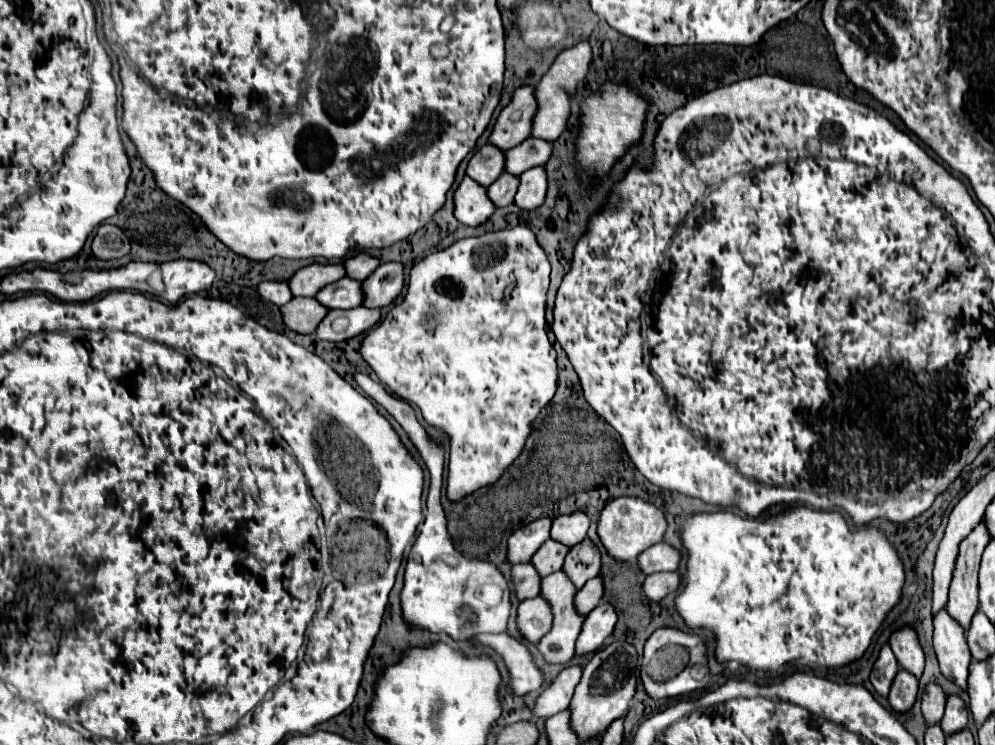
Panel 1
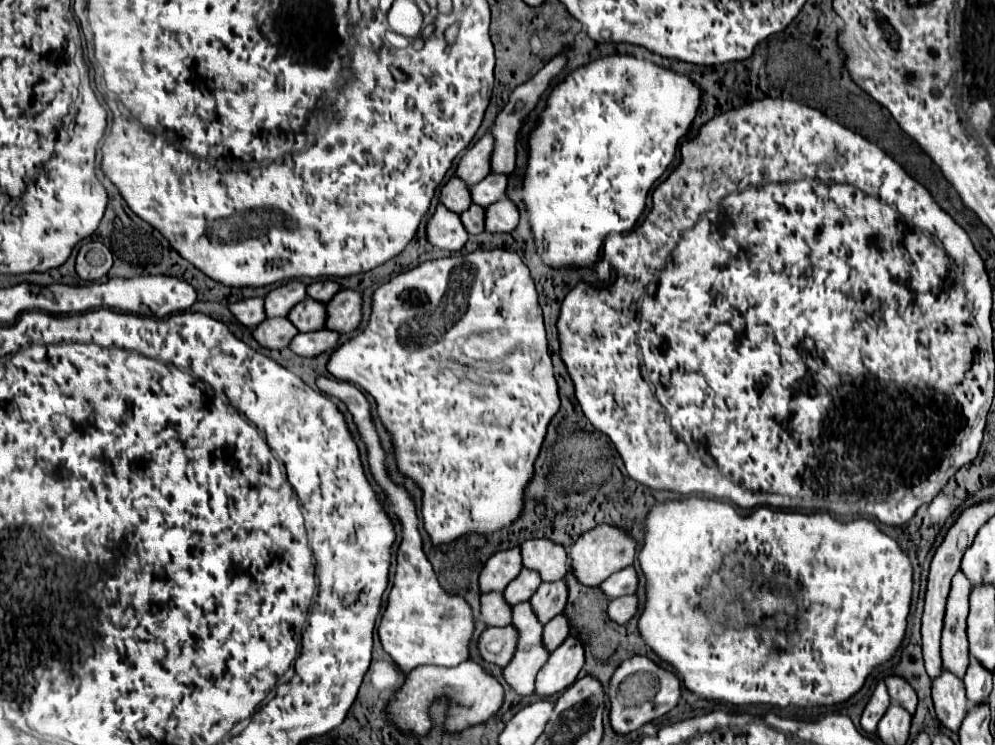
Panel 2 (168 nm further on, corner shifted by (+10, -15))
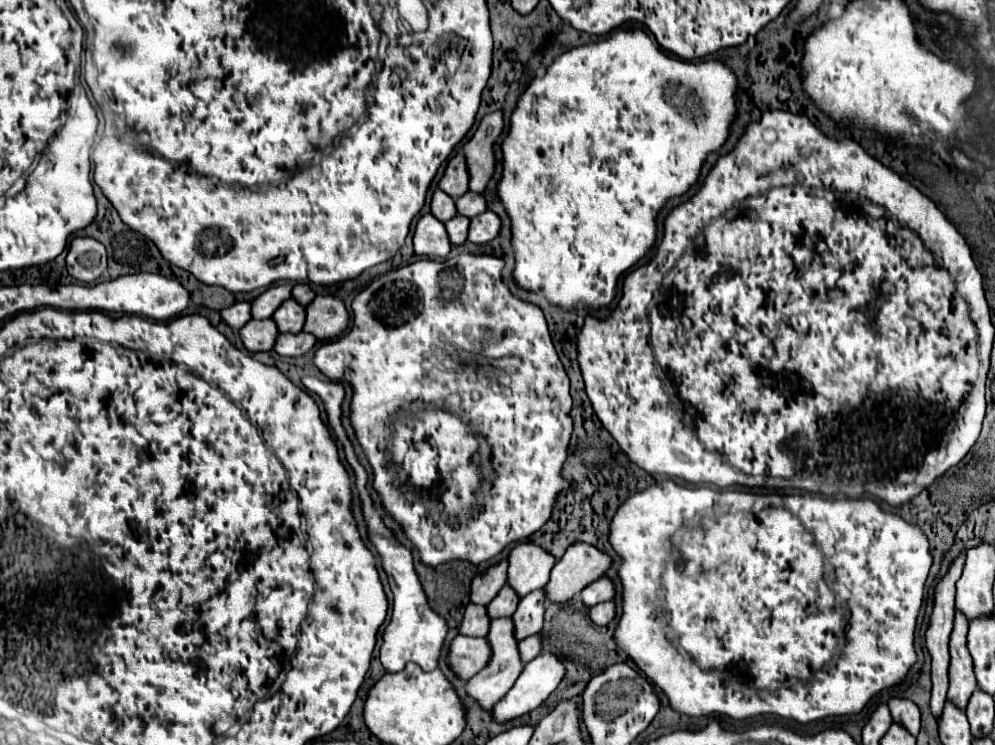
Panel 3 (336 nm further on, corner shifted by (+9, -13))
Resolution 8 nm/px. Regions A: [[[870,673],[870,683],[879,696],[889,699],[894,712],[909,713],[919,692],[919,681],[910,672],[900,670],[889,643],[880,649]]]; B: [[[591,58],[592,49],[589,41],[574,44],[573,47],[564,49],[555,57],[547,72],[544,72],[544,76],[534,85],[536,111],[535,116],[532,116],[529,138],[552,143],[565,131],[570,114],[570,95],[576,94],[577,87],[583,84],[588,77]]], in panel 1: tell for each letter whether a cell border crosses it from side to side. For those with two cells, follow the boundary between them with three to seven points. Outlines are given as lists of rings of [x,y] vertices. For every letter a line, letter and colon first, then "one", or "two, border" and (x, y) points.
A: two, border (899, 668), (892, 679), (888, 697)
B: one

